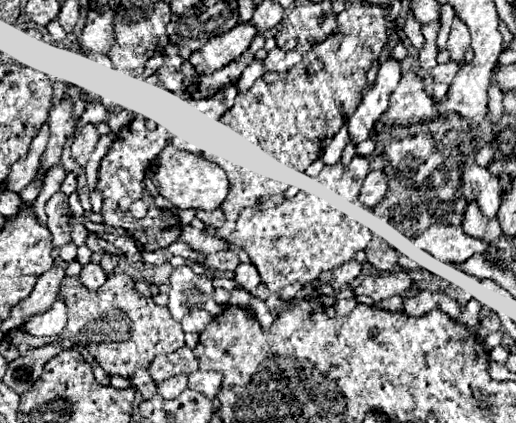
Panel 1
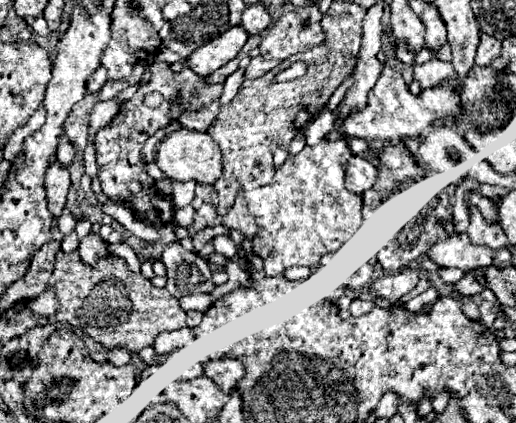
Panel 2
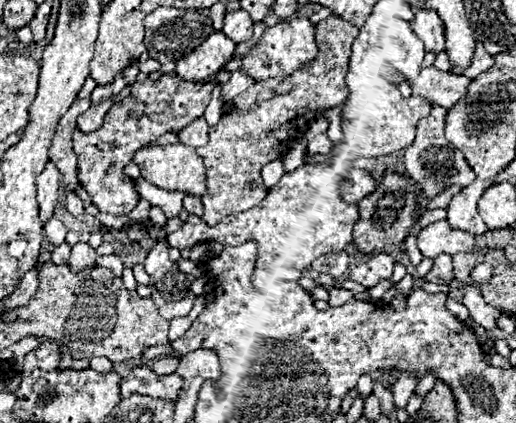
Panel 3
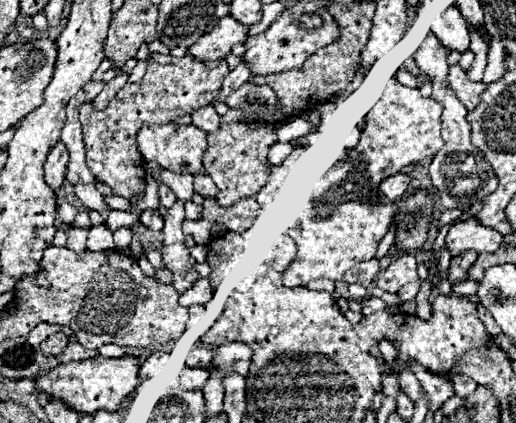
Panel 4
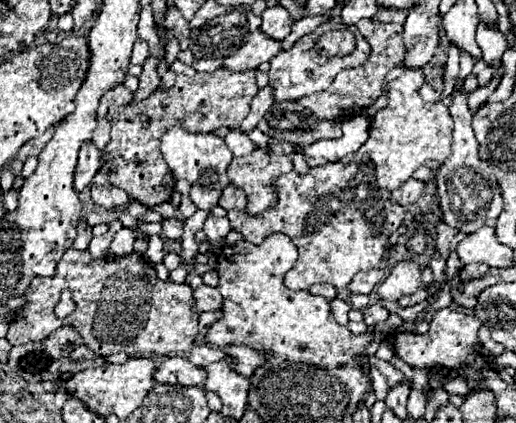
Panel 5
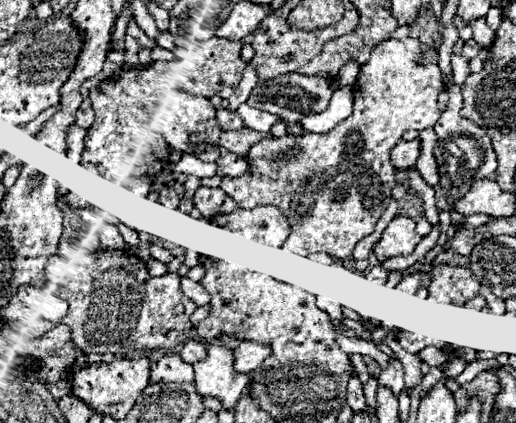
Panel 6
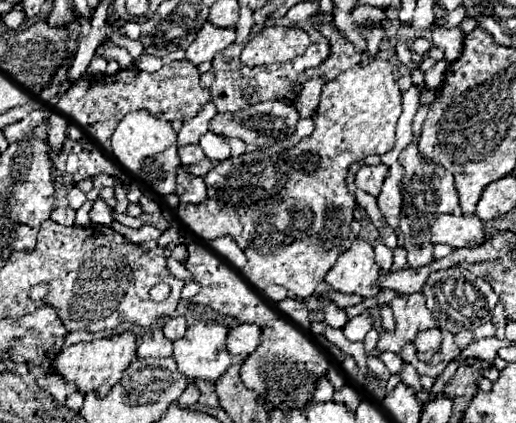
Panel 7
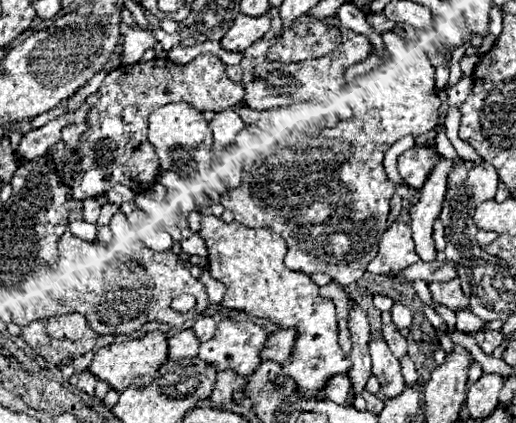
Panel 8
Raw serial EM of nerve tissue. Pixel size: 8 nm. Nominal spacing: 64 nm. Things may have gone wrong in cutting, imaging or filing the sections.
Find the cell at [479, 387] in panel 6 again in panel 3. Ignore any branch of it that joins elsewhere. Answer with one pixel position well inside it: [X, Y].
[440, 405]

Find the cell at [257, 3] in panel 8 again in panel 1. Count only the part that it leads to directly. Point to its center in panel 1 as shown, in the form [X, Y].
[269, 14]

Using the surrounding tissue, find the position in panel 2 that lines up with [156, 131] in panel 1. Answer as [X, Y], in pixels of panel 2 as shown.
[158, 109]

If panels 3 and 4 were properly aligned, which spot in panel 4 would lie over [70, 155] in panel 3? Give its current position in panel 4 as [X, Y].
[78, 141]

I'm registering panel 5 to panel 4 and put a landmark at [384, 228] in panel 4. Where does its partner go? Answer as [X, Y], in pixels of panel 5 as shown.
[387, 238]

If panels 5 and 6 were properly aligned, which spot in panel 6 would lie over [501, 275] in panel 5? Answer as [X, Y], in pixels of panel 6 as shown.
[499, 229]

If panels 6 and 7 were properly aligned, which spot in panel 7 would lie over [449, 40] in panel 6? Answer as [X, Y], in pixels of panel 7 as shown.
[416, 61]

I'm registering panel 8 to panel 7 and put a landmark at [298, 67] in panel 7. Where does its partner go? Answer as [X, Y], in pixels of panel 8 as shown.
[331, 61]

